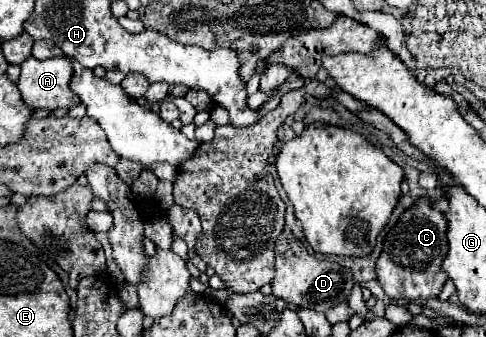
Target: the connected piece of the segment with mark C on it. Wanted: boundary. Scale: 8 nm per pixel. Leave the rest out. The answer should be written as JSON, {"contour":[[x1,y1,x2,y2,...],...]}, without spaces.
{"contour":[[419,197,409,209,403,211,393,229,385,235,383,251,377,259,377,281,391,299,409,299,409,301,427,301,439,297,447,275,441,269,447,247,447,219,441,211,433,207,429,197]]}

